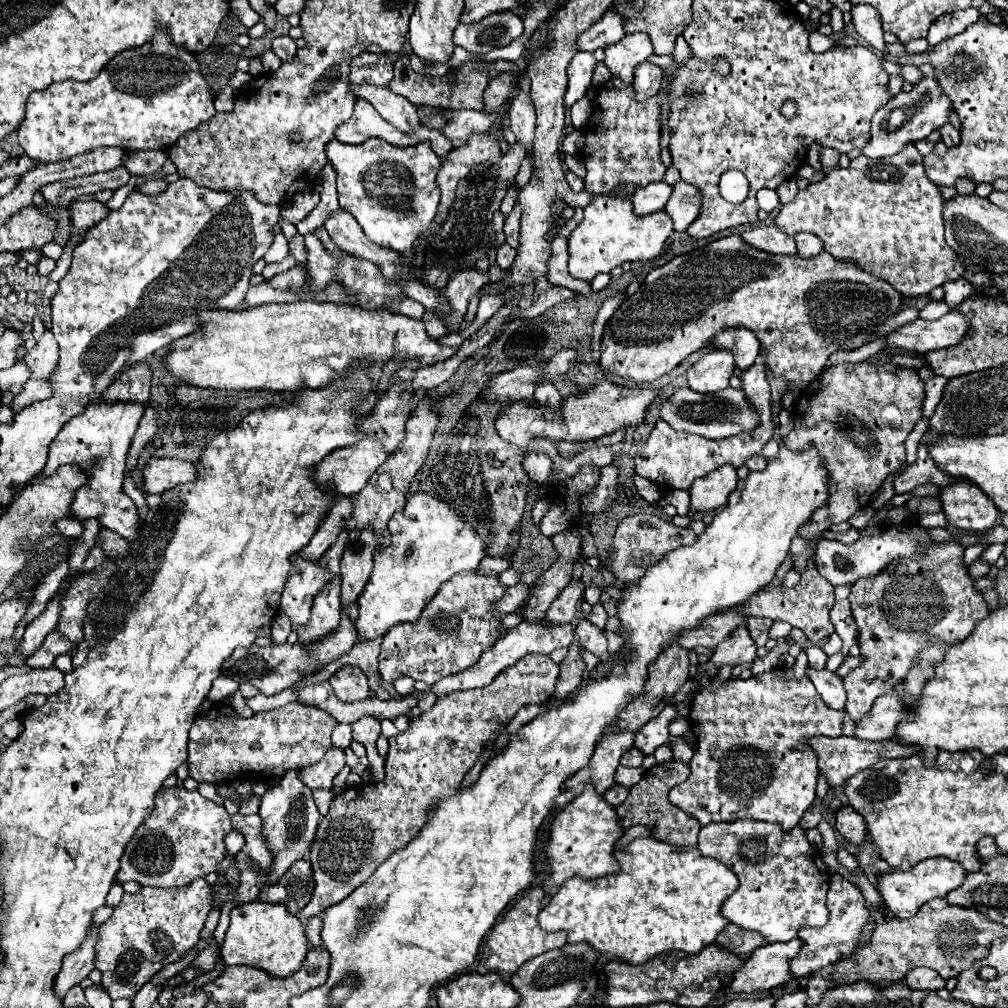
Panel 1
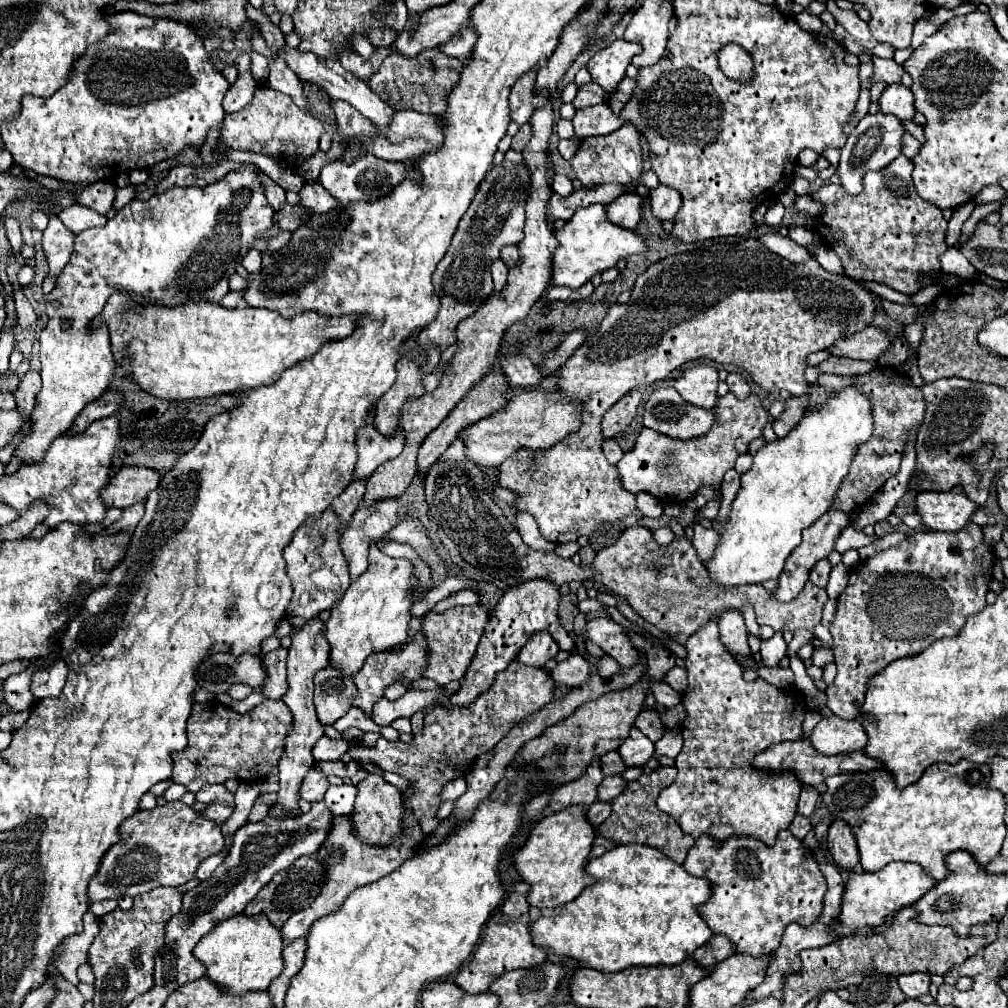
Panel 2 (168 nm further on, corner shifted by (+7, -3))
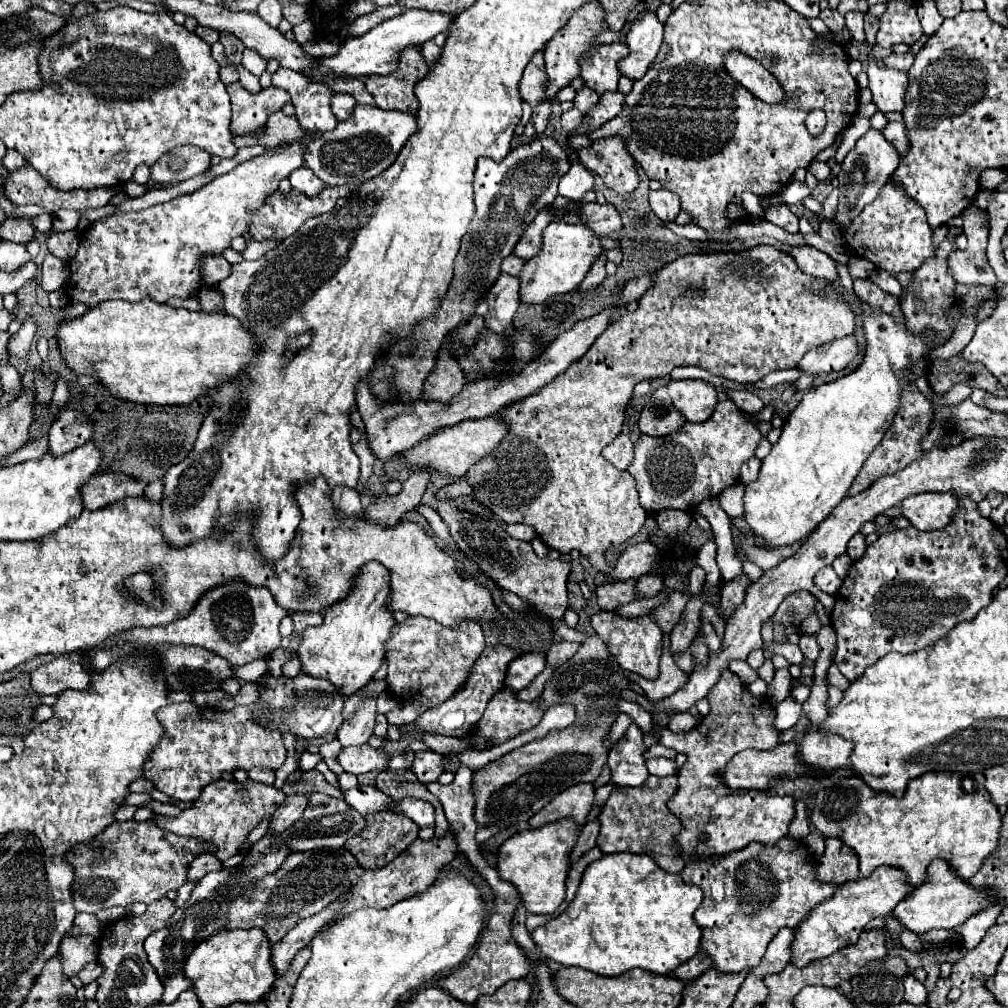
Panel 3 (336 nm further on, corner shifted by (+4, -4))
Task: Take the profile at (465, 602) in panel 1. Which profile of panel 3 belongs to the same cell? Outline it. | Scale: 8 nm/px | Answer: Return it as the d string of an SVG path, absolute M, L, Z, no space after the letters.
M364 699L362 709L358 709L352 719L344 721L338 729L338 741L342 747L362 745L368 743L374 731L374 717L376 717L376 699Z

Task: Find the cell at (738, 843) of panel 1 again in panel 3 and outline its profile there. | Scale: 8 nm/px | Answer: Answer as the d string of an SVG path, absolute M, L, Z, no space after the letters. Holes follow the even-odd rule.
M786 835L774 847L766 847L762 843L750 843L748 847L744 847L740 851L718 857L718 863L716 863L716 857L708 857L708 859L702 859L702 861L696 861L696 863L690 863L684 867L680 877L688 885L696 885L704 891L704 899L694 913L694 921L702 929L700 953L706 953L710 957L714 969L720 969L722 973L738 973L742 969L756 967L760 963L760 959L764 957L768 943L774 939L774 935L782 927L796 927L808 915L808 911L812 907L816 907L824 899L832 897L836 887L828 885L828 883L820 883L816 879L814 865L816 865L814 857L808 851L808 847L802 841L796 841ZM714 879L720 879L724 883L724 899L720 903L716 903L712 899L712 881Z

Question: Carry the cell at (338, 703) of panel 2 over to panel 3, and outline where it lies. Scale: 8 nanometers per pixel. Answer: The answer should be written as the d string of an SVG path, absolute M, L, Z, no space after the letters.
M270 673L262 675L262 681L258 683L260 689L260 703L266 703L270 707L270 719L262 719L268 727L278 729L278 733L292 733L294 737L304 739L316 739L324 737L328 733L334 733L342 725L342 705L344 699L336 687L332 687L326 679L316 679L310 675L296 675L292 679L288 677L272 677Z

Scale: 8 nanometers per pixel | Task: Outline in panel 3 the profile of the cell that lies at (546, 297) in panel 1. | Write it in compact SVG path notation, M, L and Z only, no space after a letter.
M602 255L602 259L598 259L598 263L594 267L590 267L590 271L586 273L584 281L580 283L580 291L590 291L590 289L598 287L604 281L604 277L606 277L604 265L606 265L606 255Z

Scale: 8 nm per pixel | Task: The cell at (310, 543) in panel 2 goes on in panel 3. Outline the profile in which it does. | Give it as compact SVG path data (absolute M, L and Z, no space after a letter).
M334 487L332 493L332 501L334 507L338 507L342 513L346 515L356 515L362 511L362 501L360 501L360 493L356 489L348 489L348 487Z

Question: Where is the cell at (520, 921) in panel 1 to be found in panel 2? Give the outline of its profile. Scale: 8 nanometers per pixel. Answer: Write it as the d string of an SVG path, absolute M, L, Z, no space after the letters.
M521 882L517 888L505 898L505 902L497 908L497 912L489 918L483 930L483 938L471 958L471 962L459 972L457 984L469 992L469 994L479 994L489 990L491 982L499 978L501 974L509 970L519 970L519 968L531 968L537 964L543 964L547 960L547 950L541 946L535 946L531 936L529 936L529 904L527 904L527 894L529 894L529 884Z

